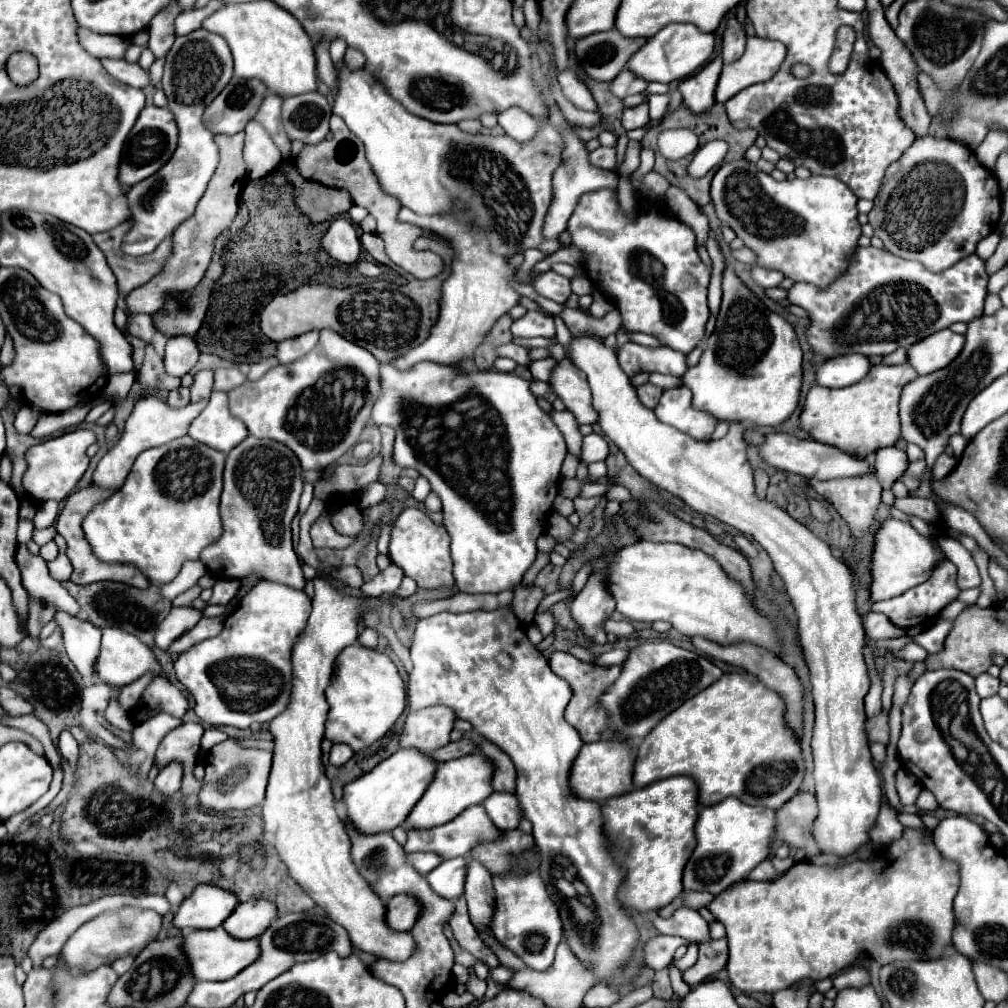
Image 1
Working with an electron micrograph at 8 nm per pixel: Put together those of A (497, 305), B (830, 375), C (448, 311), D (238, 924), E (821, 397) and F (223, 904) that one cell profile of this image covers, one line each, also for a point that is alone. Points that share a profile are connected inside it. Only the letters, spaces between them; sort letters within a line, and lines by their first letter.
A C
B
D
E
F

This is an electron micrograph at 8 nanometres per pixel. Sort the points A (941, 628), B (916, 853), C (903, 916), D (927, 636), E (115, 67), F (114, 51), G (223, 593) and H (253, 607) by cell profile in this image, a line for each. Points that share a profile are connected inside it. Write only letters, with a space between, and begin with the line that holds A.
A D
B C
E
F
G
H

